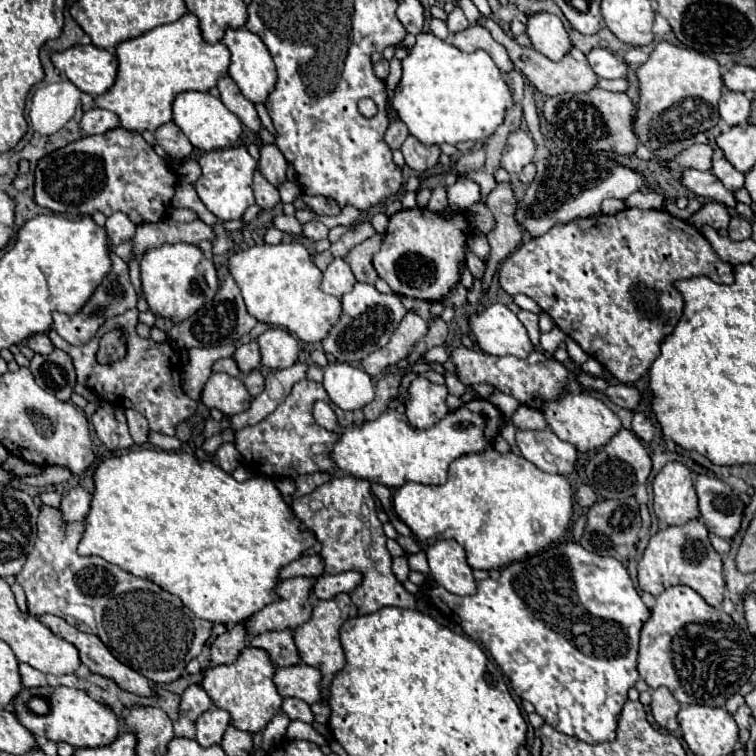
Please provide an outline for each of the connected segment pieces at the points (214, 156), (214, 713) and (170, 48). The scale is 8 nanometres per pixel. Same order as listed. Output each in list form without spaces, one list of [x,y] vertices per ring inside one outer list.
[[[230,147],[230,149],[208,151],[198,161],[200,161],[200,167],[202,167],[202,175],[194,183],[194,187],[196,187],[196,193],[198,193],[200,201],[220,221],[236,221],[236,219],[240,219],[244,215],[244,211],[250,205],[254,205],[252,179],[254,179],[254,171],[258,167],[256,159],[248,153],[246,147]]]
[[[212,707],[196,719],[196,731],[198,731],[196,741],[202,747],[216,745],[220,743],[228,725],[230,725],[230,713],[220,707]]]
[[[186,13],[184,17],[180,17],[174,23],[160,25],[140,37],[120,43],[116,47],[116,55],[118,55],[116,83],[110,91],[106,91],[104,95],[100,95],[96,99],[96,105],[116,113],[120,119],[120,125],[134,133],[142,133],[146,129],[156,131],[160,125],[172,121],[172,103],[174,103],[176,95],[180,95],[184,91],[210,91],[212,87],[216,87],[220,77],[228,75],[228,65],[230,65],[228,47],[222,41],[218,41],[218,43],[204,41],[204,37],[200,33],[198,17],[192,13]]]

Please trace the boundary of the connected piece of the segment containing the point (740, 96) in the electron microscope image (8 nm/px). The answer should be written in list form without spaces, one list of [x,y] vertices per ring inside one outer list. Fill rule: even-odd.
[[[724,89],[722,97],[720,97],[720,105],[718,105],[720,117],[728,125],[740,125],[740,123],[744,123],[748,119],[750,105],[752,105],[752,101],[744,93]]]

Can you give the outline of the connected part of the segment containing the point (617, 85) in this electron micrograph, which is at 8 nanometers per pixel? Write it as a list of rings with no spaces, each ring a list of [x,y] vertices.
[[[600,79],[598,85],[606,91],[616,91],[616,93],[624,93],[628,89],[628,81],[626,79],[614,79],[614,81],[608,81],[608,79]]]

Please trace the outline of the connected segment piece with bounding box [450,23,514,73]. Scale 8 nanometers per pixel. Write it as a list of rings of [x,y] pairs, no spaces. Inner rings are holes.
[[[478,23],[468,25],[464,31],[454,33],[450,43],[452,43],[454,47],[458,47],[460,51],[466,51],[466,53],[472,53],[472,51],[476,51],[476,49],[484,49],[484,51],[496,61],[498,69],[504,71],[504,73],[506,73],[508,69],[514,69],[514,65],[512,65],[510,57],[508,57],[506,49],[492,39],[492,35],[490,35],[490,31],[488,31],[486,27],[482,27],[482,25],[478,25]]]

